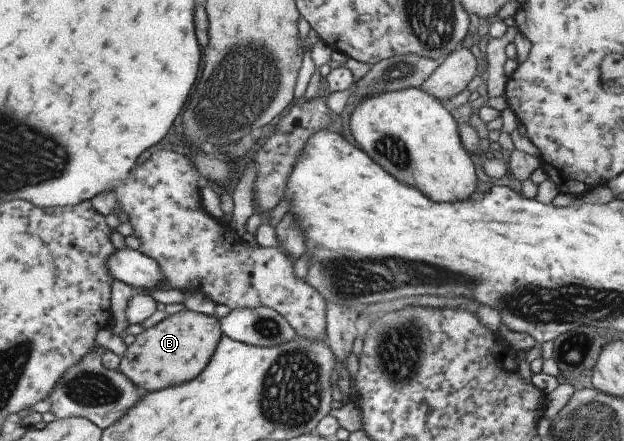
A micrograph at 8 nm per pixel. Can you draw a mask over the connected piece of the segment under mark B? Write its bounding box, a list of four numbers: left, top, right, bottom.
[118,309,220,393]

